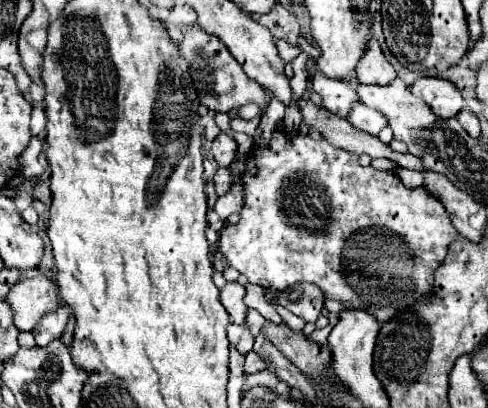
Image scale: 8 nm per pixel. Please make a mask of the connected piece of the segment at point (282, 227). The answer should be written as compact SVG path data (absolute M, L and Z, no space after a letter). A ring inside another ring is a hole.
M277 129L265 147L253 145L249 155L245 157L245 171L241 175L241 185L245 191L245 203L241 209L241 217L235 225L227 225L219 231L219 245L217 245L219 253L227 259L227 263L231 267L235 267L241 275L245 275L249 283L259 283L261 279L267 279L271 287L277 287L277 291L281 291L293 283L317 285L325 295L325 309L329 313L341 313L343 309L365 309L367 313L377 317L379 323L383 323L383 321L389 321L391 317L395 317L395 313L399 313L399 309L413 305L417 299L431 297L433 273L443 263L443 257L447 255L447 247L451 245L451 241L455 241L455 237L459 237L459 233L455 233L455 227L451 225L451 219L447 217L447 211L443 209L443 203L435 201L435 197L431 197L427 193L427 189L423 189L423 187L407 189L395 173L377 171L371 165L363 167L363 165L359 165L359 155L347 153L343 149L335 149L325 139L315 141L309 135L301 135L301 133L291 137L283 129ZM317 191L327 201L325 205L317 205Z

